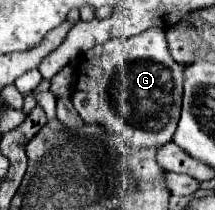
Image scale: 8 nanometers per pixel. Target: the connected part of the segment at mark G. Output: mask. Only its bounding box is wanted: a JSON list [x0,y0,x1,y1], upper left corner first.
[71,27,185,149]

